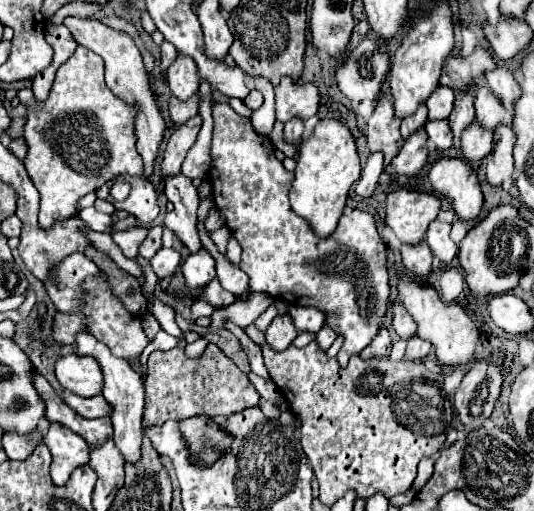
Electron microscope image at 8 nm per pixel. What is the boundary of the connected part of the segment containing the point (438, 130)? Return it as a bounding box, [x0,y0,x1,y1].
[425,120,453,150]

